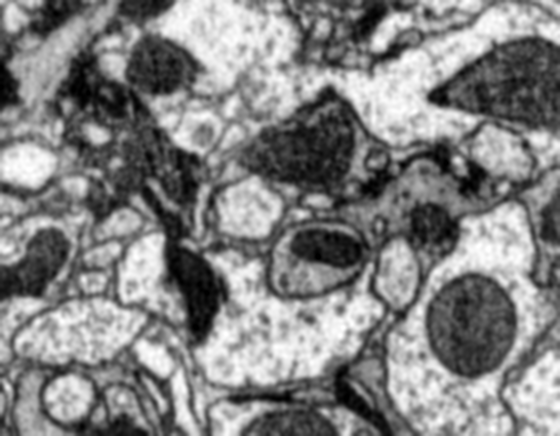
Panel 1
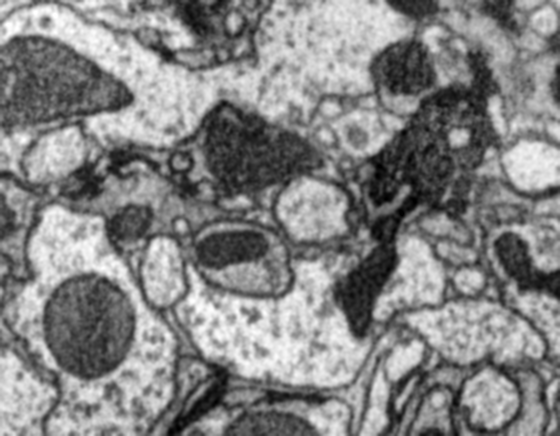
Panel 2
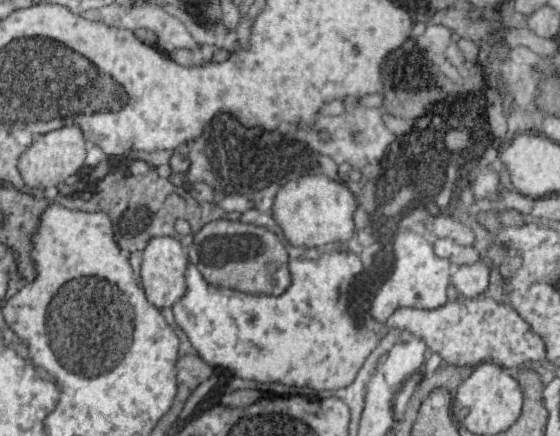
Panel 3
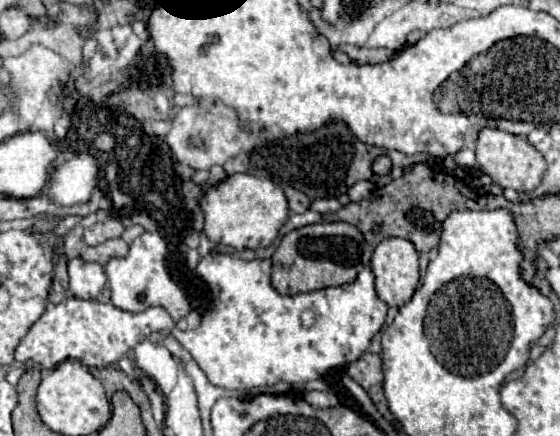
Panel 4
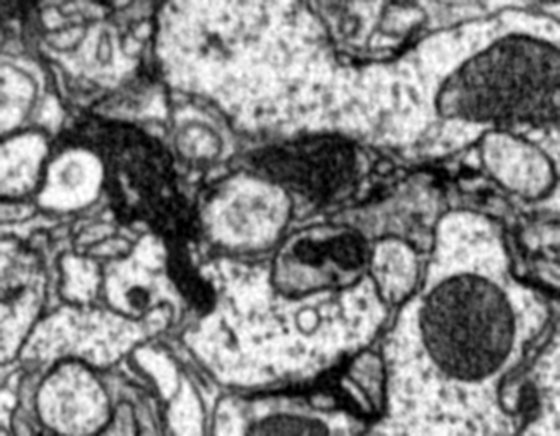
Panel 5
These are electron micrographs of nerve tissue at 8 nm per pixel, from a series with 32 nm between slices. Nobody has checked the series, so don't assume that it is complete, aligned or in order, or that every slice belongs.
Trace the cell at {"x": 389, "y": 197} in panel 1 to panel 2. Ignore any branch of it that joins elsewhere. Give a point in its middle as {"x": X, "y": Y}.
{"x": 137, "y": 203}

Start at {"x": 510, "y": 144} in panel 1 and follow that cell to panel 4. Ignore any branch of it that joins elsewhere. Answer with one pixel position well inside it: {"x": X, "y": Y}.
{"x": 508, "y": 159}

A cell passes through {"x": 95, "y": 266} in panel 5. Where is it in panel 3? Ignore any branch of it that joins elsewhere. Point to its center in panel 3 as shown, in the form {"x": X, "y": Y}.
{"x": 471, "y": 281}

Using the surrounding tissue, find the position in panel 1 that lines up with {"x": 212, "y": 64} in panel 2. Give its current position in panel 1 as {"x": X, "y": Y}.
{"x": 347, "y": 64}

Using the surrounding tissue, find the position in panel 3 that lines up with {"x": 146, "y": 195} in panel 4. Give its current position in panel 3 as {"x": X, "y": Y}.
{"x": 413, "y": 195}

